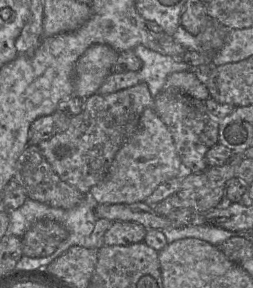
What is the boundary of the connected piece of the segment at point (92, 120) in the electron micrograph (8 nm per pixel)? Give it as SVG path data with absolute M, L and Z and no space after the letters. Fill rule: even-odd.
M142 81L111 94L95 93L85 100L82 112L71 117L66 131L38 146L63 181L87 194L105 178L118 150L138 129L143 111L154 108L154 100Z

